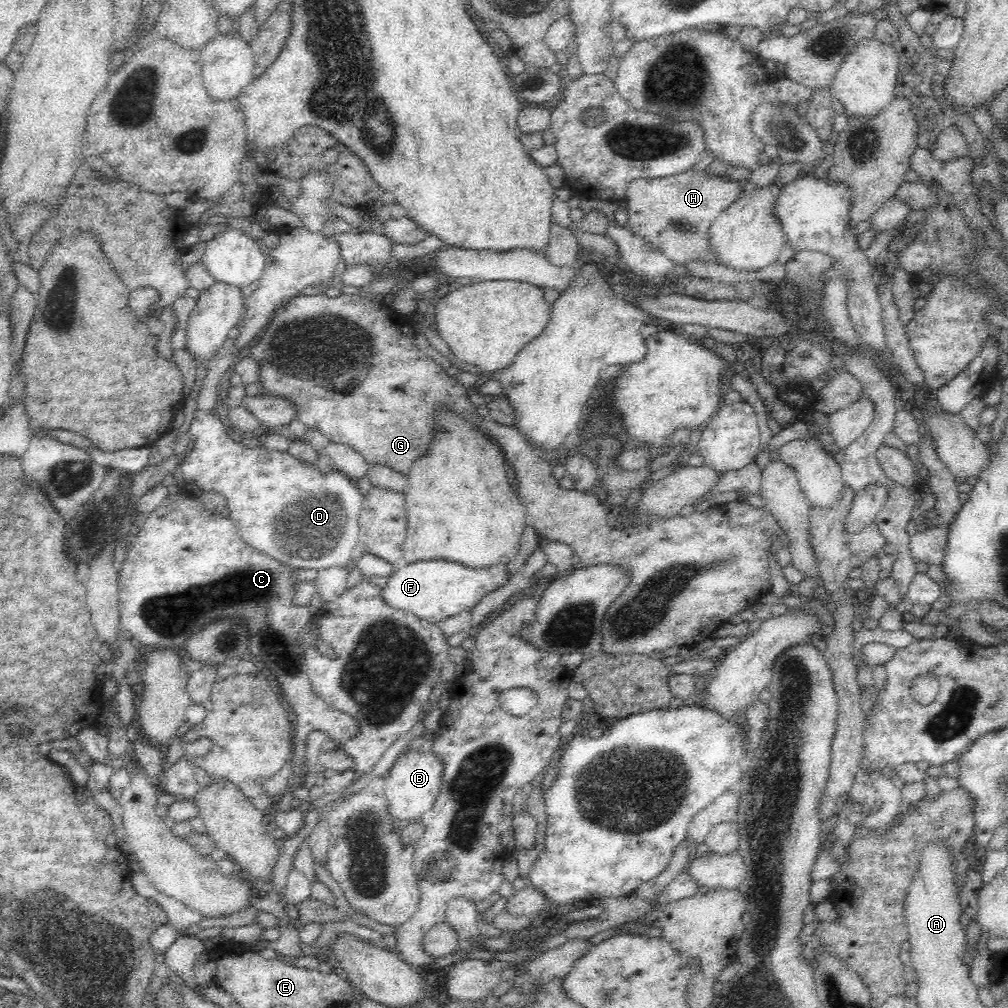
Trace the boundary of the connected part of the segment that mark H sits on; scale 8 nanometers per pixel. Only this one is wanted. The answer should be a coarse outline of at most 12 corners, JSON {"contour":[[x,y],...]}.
{"contour":[[702,171],[628,184],[628,229],[683,269],[745,193]]}

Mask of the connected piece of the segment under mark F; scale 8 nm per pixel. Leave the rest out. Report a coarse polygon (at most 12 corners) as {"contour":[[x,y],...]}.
{"contour":[[506,565],[395,567],[386,605],[437,624],[508,582]]}

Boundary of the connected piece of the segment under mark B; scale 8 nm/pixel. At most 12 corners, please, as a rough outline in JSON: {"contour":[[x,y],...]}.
{"contour":[[407,748],[386,775],[392,821],[432,808],[443,763]]}

